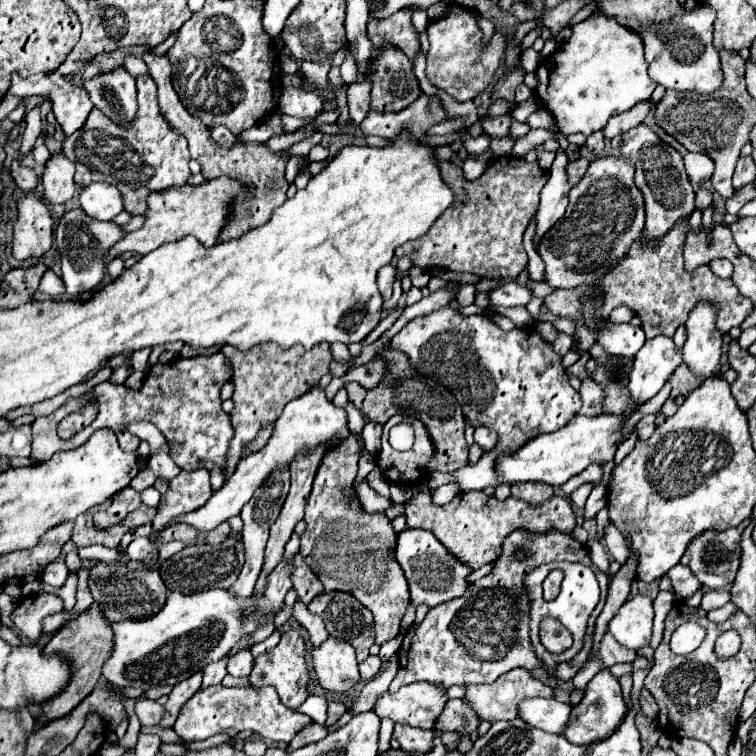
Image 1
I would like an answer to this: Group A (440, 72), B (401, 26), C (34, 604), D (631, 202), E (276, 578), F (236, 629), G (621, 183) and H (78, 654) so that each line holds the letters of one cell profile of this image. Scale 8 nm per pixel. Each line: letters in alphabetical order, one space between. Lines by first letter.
A
B
C
D G
E F
H

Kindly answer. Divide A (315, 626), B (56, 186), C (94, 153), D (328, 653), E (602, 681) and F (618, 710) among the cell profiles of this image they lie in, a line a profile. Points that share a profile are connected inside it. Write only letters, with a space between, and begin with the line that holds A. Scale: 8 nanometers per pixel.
A
B
C
D
E F

